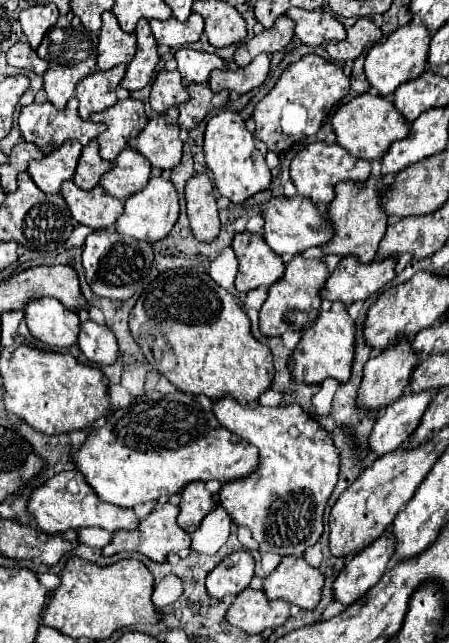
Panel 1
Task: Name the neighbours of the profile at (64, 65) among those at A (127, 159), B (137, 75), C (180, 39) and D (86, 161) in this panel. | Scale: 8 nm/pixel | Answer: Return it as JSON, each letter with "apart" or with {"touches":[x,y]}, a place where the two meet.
{"A":"apart","B":"apart","C":"apart","D":"apart"}

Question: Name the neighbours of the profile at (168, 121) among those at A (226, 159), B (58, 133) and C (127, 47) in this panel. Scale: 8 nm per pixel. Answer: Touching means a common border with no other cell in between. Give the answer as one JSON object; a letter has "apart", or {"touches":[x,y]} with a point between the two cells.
{"A":"apart","B":"apart","C":"apart"}

